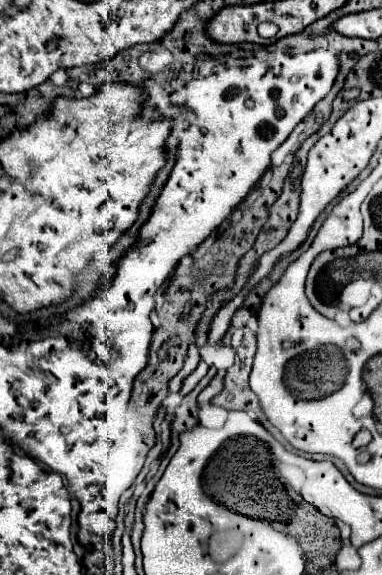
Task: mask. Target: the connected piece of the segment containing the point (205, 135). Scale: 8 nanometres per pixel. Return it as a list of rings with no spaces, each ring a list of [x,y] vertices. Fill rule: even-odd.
[[[318,49],[302,55],[288,55],[276,63],[258,63],[242,69],[226,69],[214,73],[210,77],[190,81],[184,89],[170,95],[172,103],[180,103],[192,109],[194,121],[190,123],[184,139],[178,147],[176,165],[166,181],[150,219],[140,229],[138,241],[126,251],[120,261],[116,279],[102,287],[90,301],[70,311],[66,319],[84,323],[94,329],[98,335],[106,335],[108,361],[112,363],[112,399],[118,405],[126,405],[130,399],[132,383],[136,375],[146,367],[148,347],[152,335],[150,313],[154,309],[156,291],[168,281],[178,261],[190,255],[204,239],[210,237],[230,215],[232,211],[246,199],[250,189],[262,179],[262,175],[270,167],[270,155],[288,139],[292,129],[314,109],[318,101],[322,101],[332,89],[340,71],[340,61],[334,53]]]

